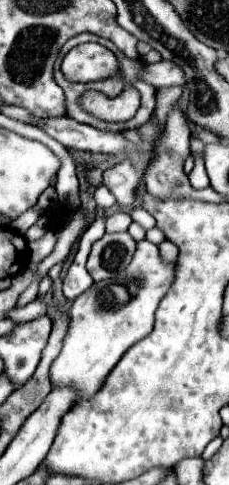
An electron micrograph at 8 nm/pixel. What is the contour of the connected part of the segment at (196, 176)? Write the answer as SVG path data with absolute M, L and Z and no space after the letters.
M198 156L194 162L196 162L194 170L188 174L192 188L208 188L210 186L210 180L208 180L206 170L204 170L204 160Z

